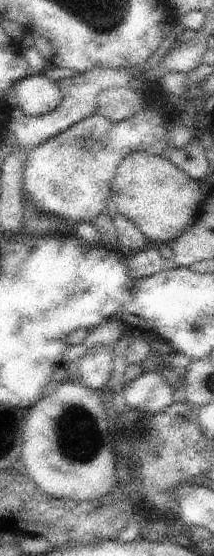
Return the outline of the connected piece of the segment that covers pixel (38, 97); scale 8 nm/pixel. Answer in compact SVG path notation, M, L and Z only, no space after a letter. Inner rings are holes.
M32 71L21 82L16 83L17 110L29 116L43 116L53 112L63 102L57 82L43 73Z

